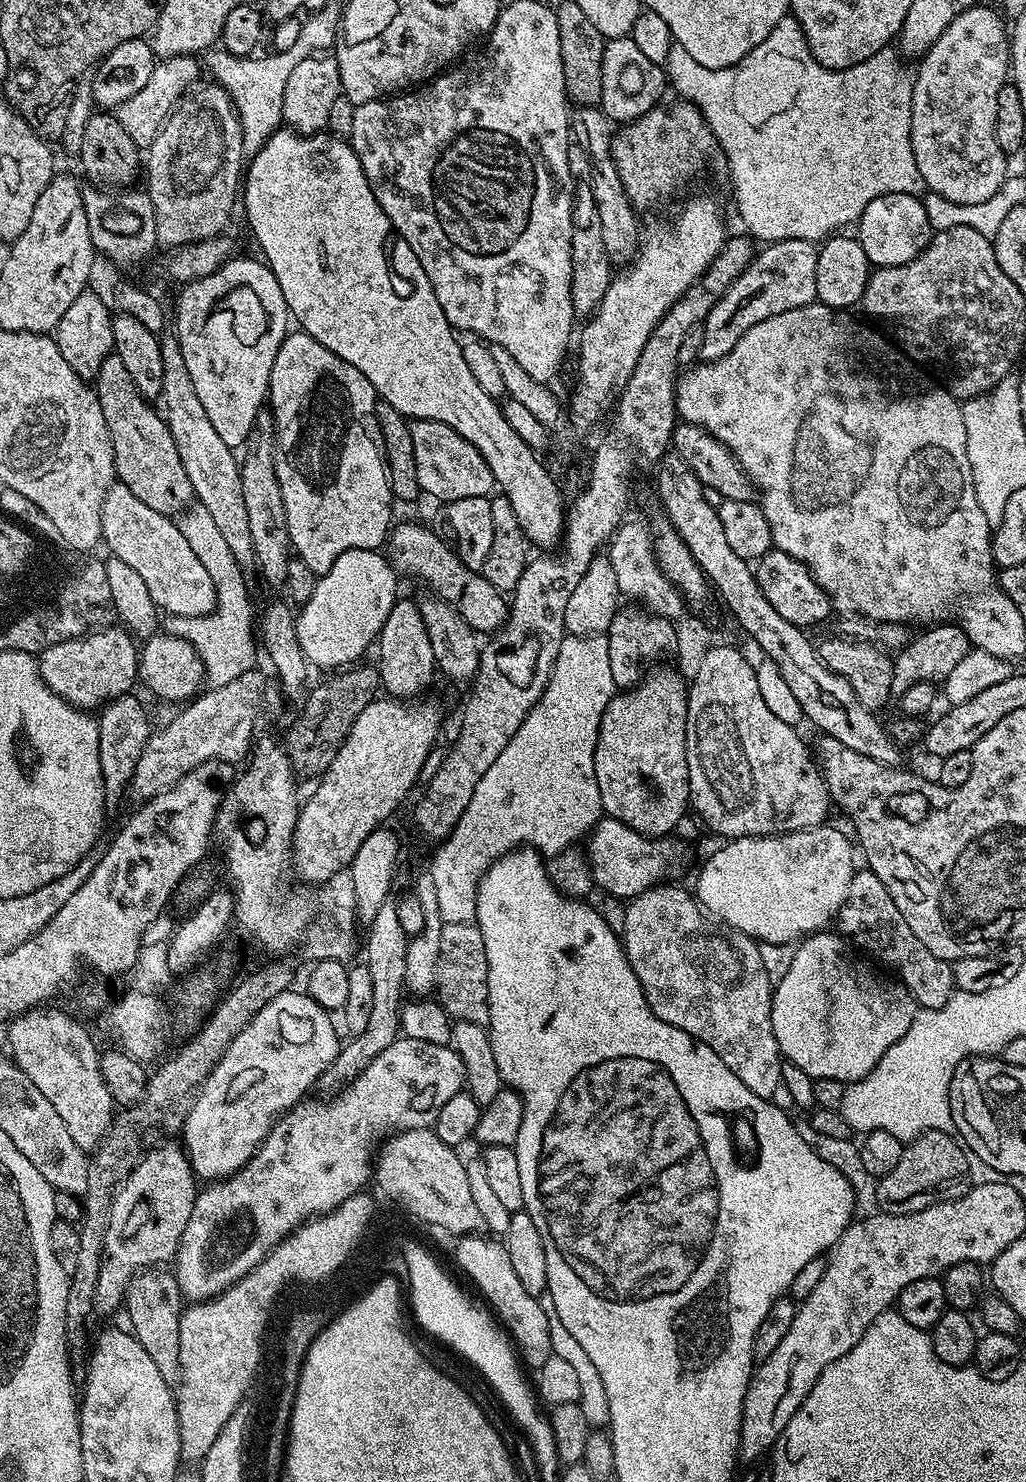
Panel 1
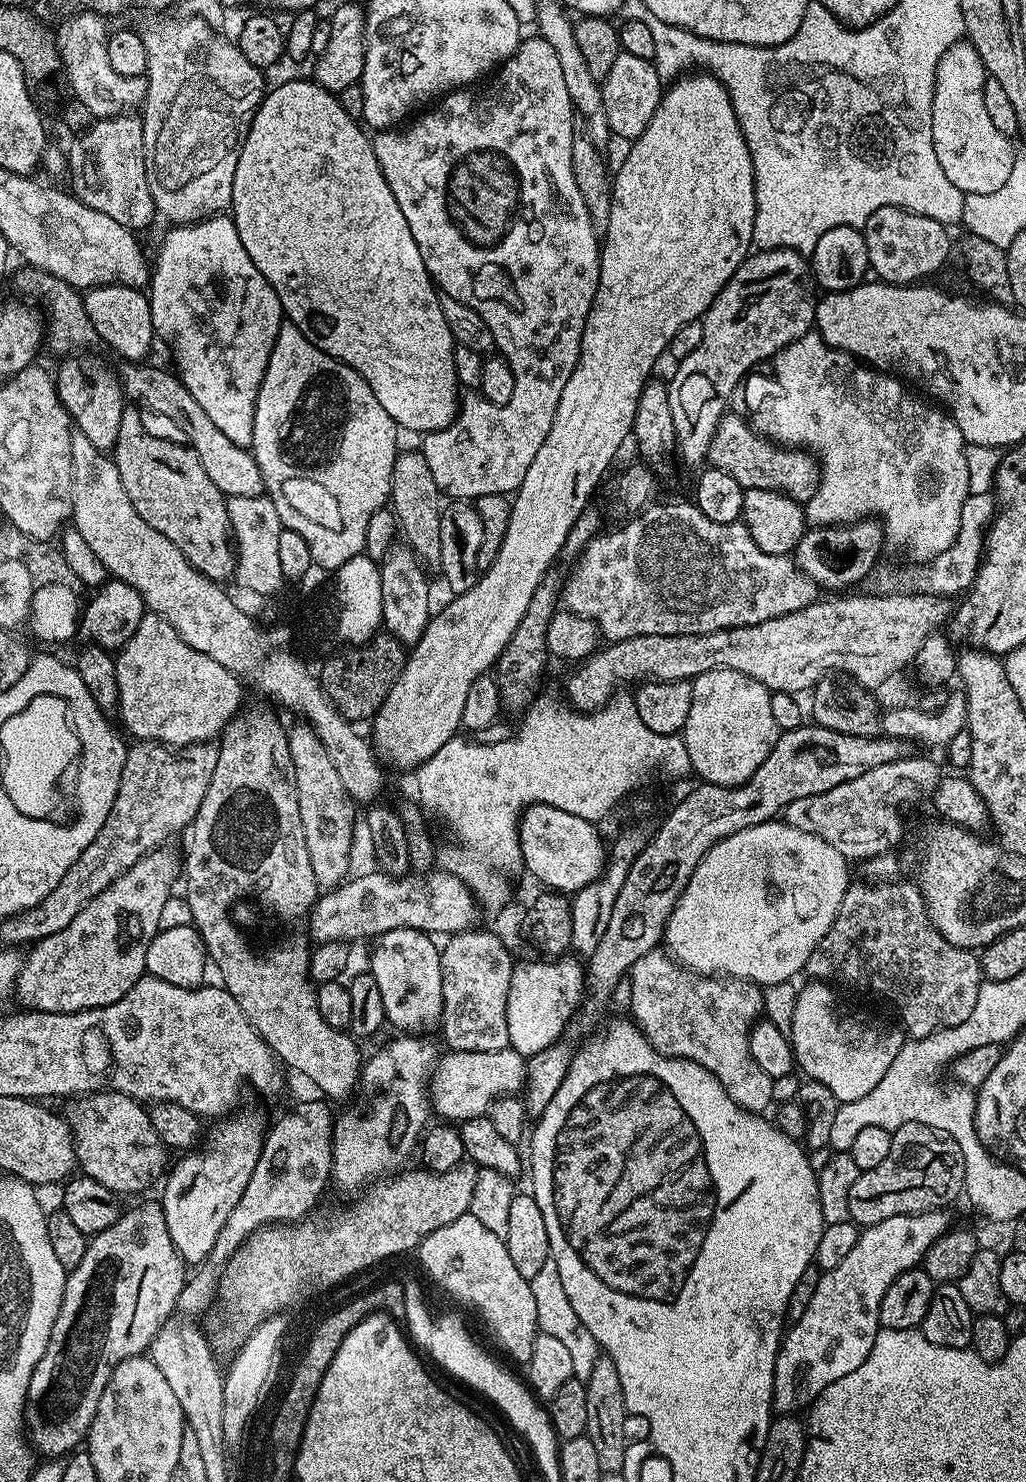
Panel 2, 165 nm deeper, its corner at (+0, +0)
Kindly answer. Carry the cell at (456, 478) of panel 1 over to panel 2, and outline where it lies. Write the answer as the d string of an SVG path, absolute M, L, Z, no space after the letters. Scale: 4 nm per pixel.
M532 34L529 40L528 37L521 39L516 53L500 65L491 79L441 95L427 111L420 115L403 126L377 131L371 137L372 149L378 158L378 166L382 166L382 174L398 202L398 207L402 210L402 215L406 217L406 226L410 226L410 234L414 234L414 242L418 242L418 254L422 254L422 262L428 273L432 275L432 283L443 295L458 298L458 302L470 306L470 310L476 311L480 308L477 314L484 312L484 316L492 320L491 328L496 328L496 333L492 335L493 340L498 336L500 340L504 340L504 336L508 336L508 340L516 340L516 368L520 368L520 388L514 386L513 397L507 400L506 404L498 406L485 403L477 420L457 418L450 422L450 426L437 432L429 432L423 437L422 451L426 463L430 466L430 474L434 474L434 482L438 482L441 492L445 497L456 502L474 502L482 494L515 493L522 478L526 478L526 470L530 470L530 462L534 462L542 442L546 442L546 434L550 434L550 426L554 426L558 398L562 398L562 390L578 362L584 323L594 302L594 294L600 277L601 241L586 210L586 202L582 202L582 190L578 190L578 182L574 182L574 166L570 162L574 109L570 102L570 93L566 91L566 78L562 74L558 54L554 54L554 46L550 46L550 42L546 42L538 34Z

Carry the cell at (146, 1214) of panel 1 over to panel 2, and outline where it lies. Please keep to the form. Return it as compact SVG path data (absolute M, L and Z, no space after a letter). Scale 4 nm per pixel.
M159 1203L140 1204L121 1211L118 1222L88 1241L82 1262L67 1273L64 1297L46 1346L46 1354L34 1366L28 1396L24 1399L24 1418L30 1444L41 1457L64 1458L87 1441L98 1402L110 1374L126 1358L143 1356L152 1347L158 1330L177 1311L179 1295L186 1281L186 1265L166 1230L164 1209Z

